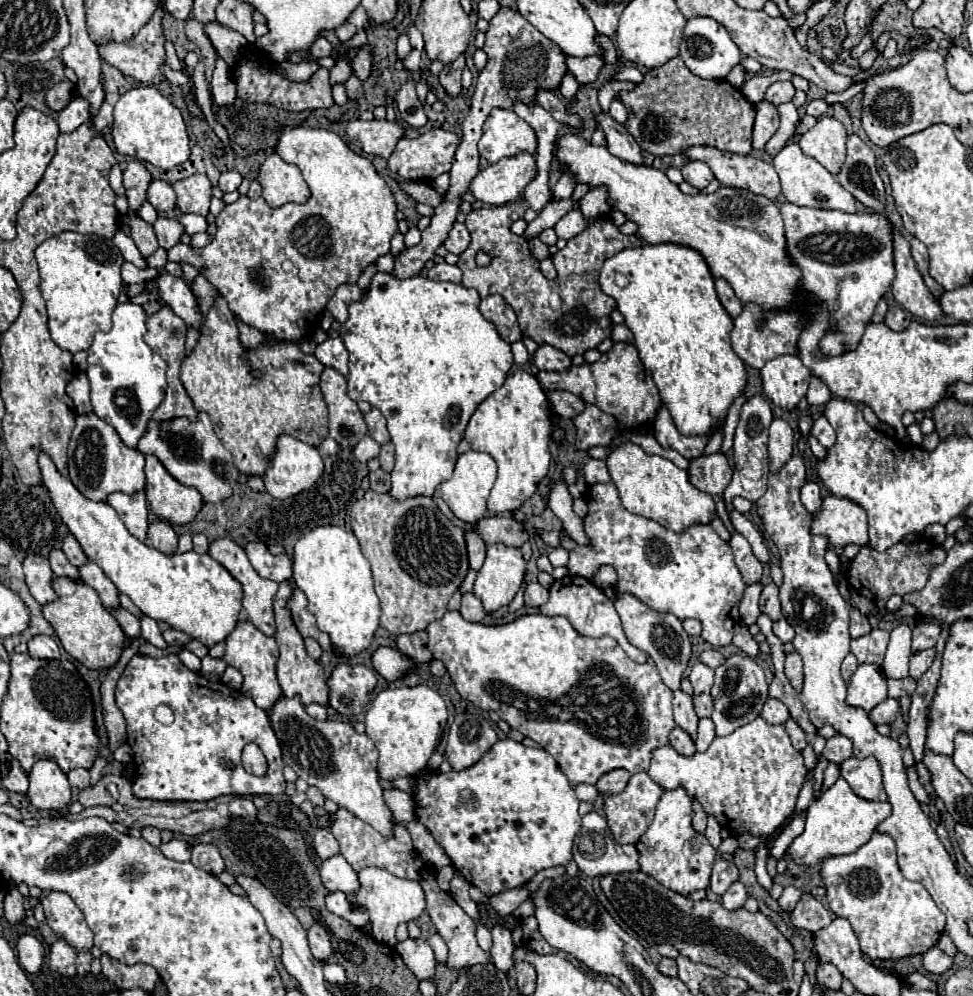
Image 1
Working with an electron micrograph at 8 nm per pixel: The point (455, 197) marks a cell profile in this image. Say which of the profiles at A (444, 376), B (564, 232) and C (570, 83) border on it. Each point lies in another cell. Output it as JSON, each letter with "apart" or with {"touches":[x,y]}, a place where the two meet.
{"A":{"touches":[406,277]},"B":"apart","C":{"touches":[562,79]}}

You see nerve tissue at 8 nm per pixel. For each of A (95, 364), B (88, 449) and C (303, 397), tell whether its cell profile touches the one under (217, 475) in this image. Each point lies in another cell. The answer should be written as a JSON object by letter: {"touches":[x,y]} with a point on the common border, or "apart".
{"A":{"touches":[143,432]},"B":{"touches":[140,452]},"C":{"touches":[222,443]}}

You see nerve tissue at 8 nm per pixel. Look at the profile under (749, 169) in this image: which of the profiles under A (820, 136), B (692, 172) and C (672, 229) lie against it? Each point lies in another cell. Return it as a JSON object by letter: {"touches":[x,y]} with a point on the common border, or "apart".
{"A":"apart","B":{"touches":[707,165]},"C":{"touches":[751,191]}}

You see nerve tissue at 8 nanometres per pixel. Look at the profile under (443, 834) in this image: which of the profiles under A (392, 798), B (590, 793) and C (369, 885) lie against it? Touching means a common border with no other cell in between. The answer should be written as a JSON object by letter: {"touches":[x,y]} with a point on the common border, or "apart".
{"A":{"touches":[413,805]},"B":{"touches":[575,794]},"C":"apart"}

